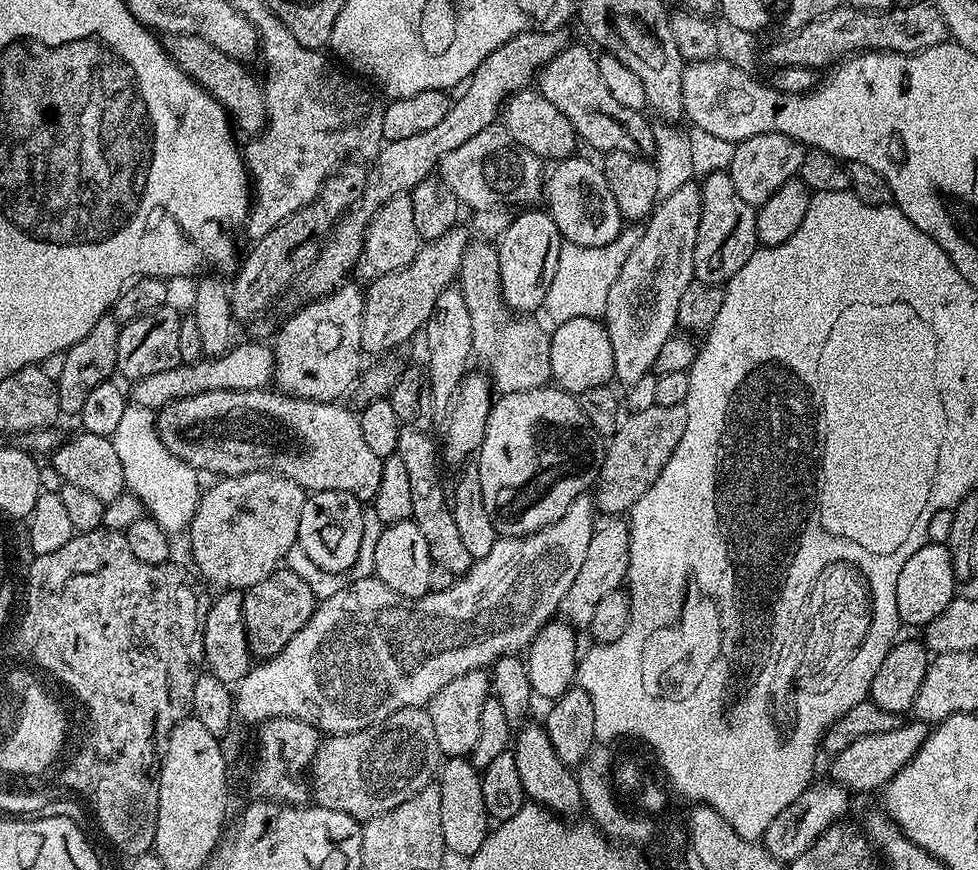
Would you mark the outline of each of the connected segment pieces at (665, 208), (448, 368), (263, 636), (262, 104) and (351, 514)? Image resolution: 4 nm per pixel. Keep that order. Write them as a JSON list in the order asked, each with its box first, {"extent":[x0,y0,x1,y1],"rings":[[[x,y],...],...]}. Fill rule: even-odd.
[{"extent":[602,182,701,386],"rings":[[[696,182],[688,183],[684,186],[678,186],[678,190],[674,190],[674,194],[663,197],[657,203],[656,207],[652,209],[652,215],[648,217],[645,226],[645,233],[638,246],[630,251],[630,256],[626,258],[626,262],[622,265],[622,270],[618,272],[618,278],[615,279],[614,284],[610,287],[610,294],[606,297],[605,312],[602,317],[602,323],[608,329],[610,334],[610,346],[614,346],[614,370],[616,371],[615,379],[621,380],[624,386],[638,382],[638,378],[649,375],[653,371],[656,360],[662,351],[662,346],[666,345],[668,339],[672,338],[677,331],[678,325],[676,319],[678,318],[678,302],[682,298],[682,293],[685,292],[686,286],[694,283],[694,246],[698,238],[698,222],[700,221],[700,190],[701,185]]]},{"extent":[423,286,473,410],"rings":[[[459,286],[447,288],[442,290],[442,294],[438,294],[438,302],[434,302],[434,310],[430,310],[430,318],[423,326],[423,336],[424,344],[428,347],[426,369],[430,382],[430,394],[433,395],[435,407],[444,410],[451,405],[460,388],[460,383],[464,381],[469,371],[468,360],[470,362],[473,359],[470,313]]]},{"extent":[242,570,317,658],"rings":[[[287,570],[271,572],[262,582],[250,586],[244,592],[244,605],[242,606],[242,618],[246,626],[246,638],[248,639],[248,651],[256,658],[271,658],[280,653],[306,626],[306,622],[314,614],[317,606],[316,596],[310,587],[294,574]]]},{"extent":[162,34,268,134],"rings":[[[194,34],[165,35],[162,40],[164,50],[168,57],[188,75],[199,88],[205,88],[228,113],[231,123],[247,134],[263,132],[268,123],[268,107],[264,97],[261,81],[256,80],[247,72],[245,65],[239,60],[222,54],[206,38],[198,38]]]},{"extent":[297,490,363,574],"rings":[[[342,490],[311,493],[303,504],[297,538],[316,567],[341,574],[351,573],[362,539],[363,503]]]}]

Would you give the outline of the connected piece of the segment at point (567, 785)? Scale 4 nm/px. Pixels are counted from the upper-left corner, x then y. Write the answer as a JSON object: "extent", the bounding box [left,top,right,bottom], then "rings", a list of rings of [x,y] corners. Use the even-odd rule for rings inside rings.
{"extent":[514,722,584,818],"rings":[[[528,722],[515,733],[514,751],[518,762],[518,775],[522,778],[522,790],[531,803],[541,804],[549,812],[560,818],[572,818],[576,811],[581,811],[584,799],[576,781],[576,773],[564,764],[550,742],[543,723]]]}

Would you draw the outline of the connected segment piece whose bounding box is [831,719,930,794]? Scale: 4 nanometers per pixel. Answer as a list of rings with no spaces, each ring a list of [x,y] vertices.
[[[913,719],[912,724],[901,723],[894,730],[886,730],[886,734],[866,734],[866,738],[858,738],[846,746],[846,750],[835,753],[832,764],[831,779],[835,783],[844,785],[849,793],[872,792],[892,780],[914,754],[918,754],[920,747],[926,742],[930,728],[924,721]]]

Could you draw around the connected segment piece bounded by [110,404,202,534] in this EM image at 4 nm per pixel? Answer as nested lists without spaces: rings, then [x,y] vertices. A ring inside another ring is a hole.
[[[129,404],[110,439],[122,463],[127,491],[143,502],[145,511],[165,532],[183,533],[192,523],[202,495],[202,486],[198,484],[199,473],[161,442],[156,430],[156,417],[153,409]]]

